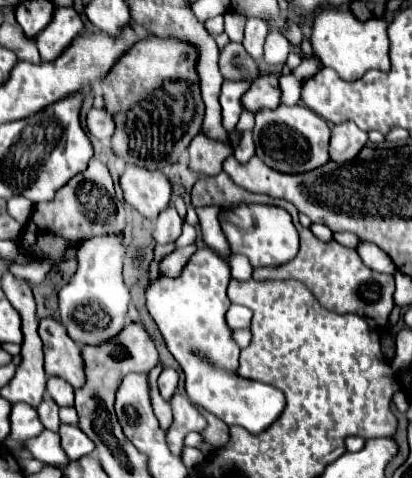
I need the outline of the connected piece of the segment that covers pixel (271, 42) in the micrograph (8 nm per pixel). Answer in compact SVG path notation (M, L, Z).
M271 31L267 35L265 45L263 45L263 59L265 59L265 63L271 63L271 65L285 63L289 51L291 51L291 45L287 43L287 39L281 33Z

